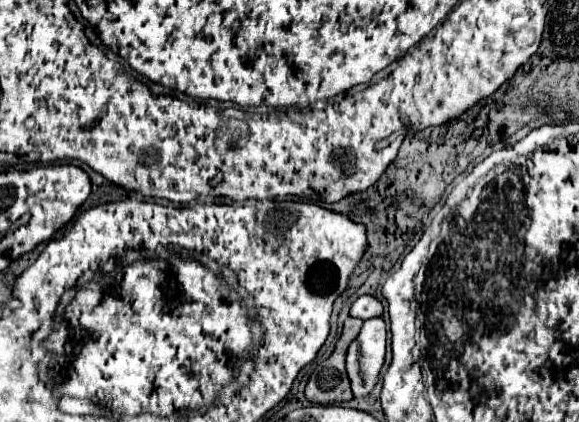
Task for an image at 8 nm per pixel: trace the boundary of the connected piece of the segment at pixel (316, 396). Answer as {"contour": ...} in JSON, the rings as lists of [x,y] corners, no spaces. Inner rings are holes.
{"contour":[[[355,318],[345,320],[343,334],[341,334],[333,354],[325,362],[317,364],[317,368],[313,370],[313,374],[307,382],[305,396],[309,402],[341,404],[341,402],[353,400],[351,382],[347,376],[347,368],[345,368],[345,356],[347,356],[347,348],[351,344],[351,340],[355,340],[355,336],[359,334],[361,324],[363,322],[355,320]]]}

